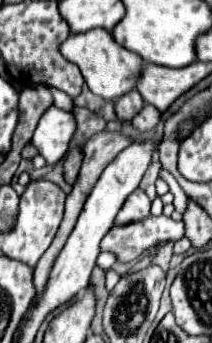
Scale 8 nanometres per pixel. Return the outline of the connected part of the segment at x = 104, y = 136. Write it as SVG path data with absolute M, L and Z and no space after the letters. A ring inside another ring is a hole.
M104 131L104 133L96 133L96 135L84 145L84 149L82 149L82 151L84 151L84 159L82 159L82 165L80 165L80 175L78 175L76 185L72 187L70 195L66 197L66 209L64 209L64 219L62 219L62 223L60 223L60 229L58 229L58 233L56 233L52 245L48 247L48 251L40 257L38 265L34 267L34 287L36 287L36 295L32 297L30 307L32 307L34 303L38 303L38 297L40 297L40 293L44 291L42 287L46 285L48 275L50 275L50 271L52 271L52 263L54 263L54 259L58 257L58 253L62 251L64 243L68 241L68 237L70 237L70 233L72 233L72 229L74 229L74 225L76 225L76 219L78 219L78 215L80 215L80 211L82 211L82 205L84 205L88 193L92 191L94 183L98 181L100 173L102 173L104 167L106 167L106 165L108 165L108 163L110 163L122 149L126 149L128 145L130 145L130 139L128 139L128 137L124 137L124 135L120 135L120 133L108 133L108 131Z

